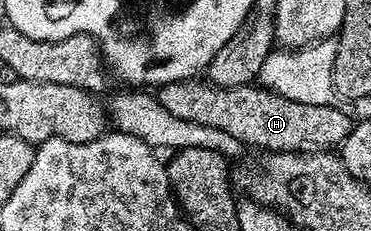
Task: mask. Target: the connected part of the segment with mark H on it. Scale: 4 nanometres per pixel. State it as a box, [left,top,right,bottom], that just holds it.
[155,78,354,152]

